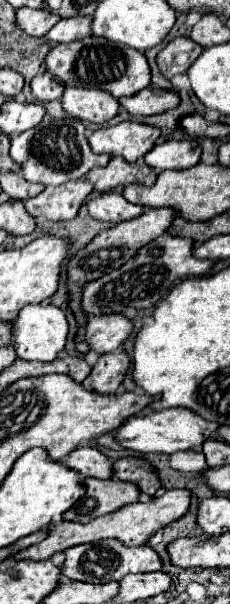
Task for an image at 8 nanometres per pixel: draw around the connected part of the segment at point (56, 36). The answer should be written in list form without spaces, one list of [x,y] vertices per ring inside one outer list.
[[[73,16],[73,18],[63,18],[61,22],[57,22],[45,38],[51,44],[67,44],[67,42],[81,40],[89,34],[93,34],[91,18],[89,16]]]

